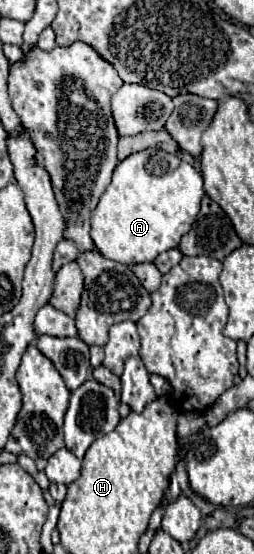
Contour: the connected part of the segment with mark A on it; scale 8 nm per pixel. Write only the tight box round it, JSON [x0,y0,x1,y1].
[92,148,204,266]

